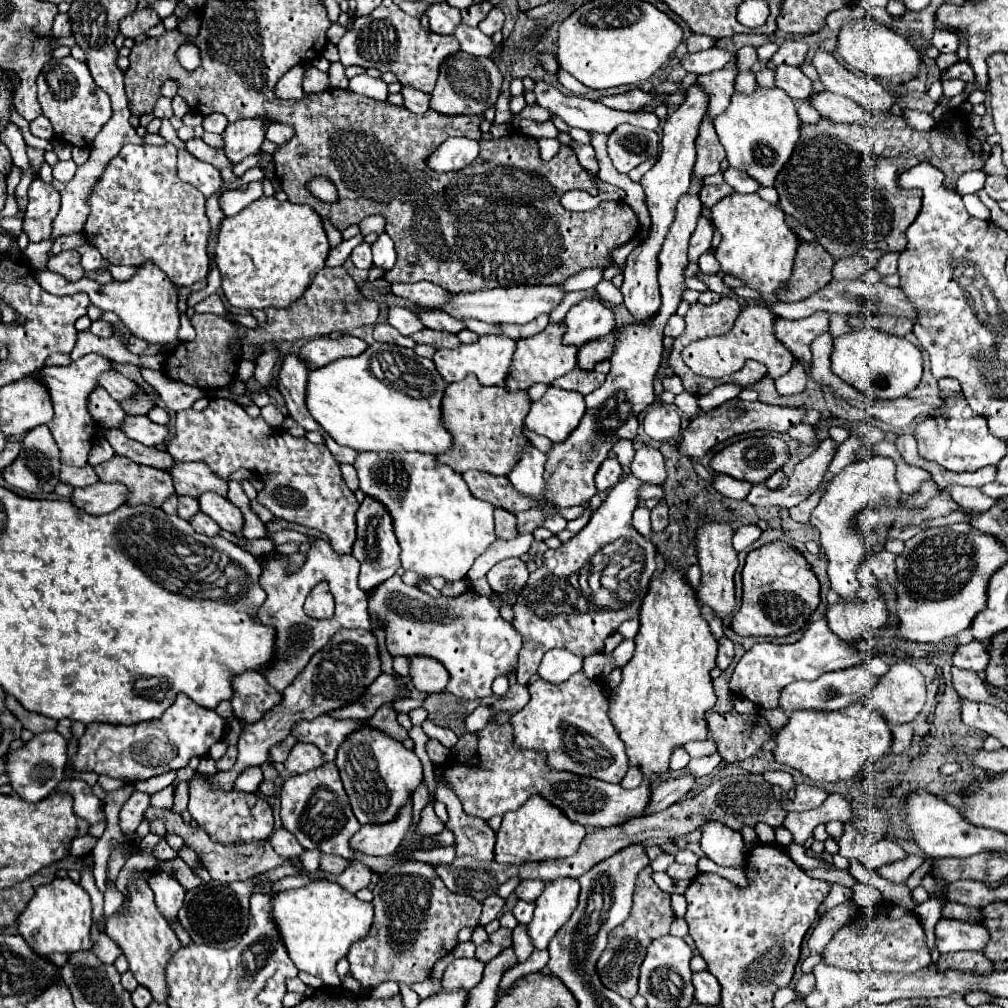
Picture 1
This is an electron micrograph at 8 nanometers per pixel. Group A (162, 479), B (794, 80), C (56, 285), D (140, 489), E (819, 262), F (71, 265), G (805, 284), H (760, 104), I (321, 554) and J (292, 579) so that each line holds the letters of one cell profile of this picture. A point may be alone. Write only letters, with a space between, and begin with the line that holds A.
A D
B
C
E G
F
H
I J

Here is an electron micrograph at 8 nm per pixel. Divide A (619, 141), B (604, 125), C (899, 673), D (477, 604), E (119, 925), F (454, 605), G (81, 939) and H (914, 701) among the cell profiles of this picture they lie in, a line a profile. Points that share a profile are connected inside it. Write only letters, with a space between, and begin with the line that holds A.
A
B
C H
D F
E
G

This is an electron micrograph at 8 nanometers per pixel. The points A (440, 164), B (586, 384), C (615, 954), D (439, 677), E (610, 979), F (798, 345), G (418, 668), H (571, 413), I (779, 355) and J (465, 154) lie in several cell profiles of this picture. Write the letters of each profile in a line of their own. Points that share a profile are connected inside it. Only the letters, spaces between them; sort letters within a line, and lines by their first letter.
A J
B
C E
D G
F
H
I

